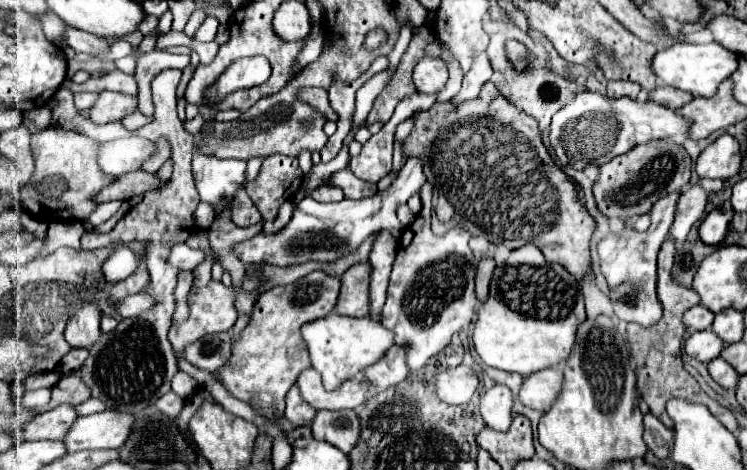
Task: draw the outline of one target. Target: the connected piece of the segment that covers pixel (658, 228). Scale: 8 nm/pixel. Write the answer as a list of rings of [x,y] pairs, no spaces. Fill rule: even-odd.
[[[666,196],[664,200],[656,202],[652,226],[646,232],[636,232],[632,224],[626,224],[622,232],[608,232],[598,242],[600,270],[610,288],[614,314],[624,322],[638,322],[642,326],[652,326],[662,316],[662,308],[656,298],[656,256],[660,244],[668,234],[668,228],[672,226],[674,208],[676,208],[676,198]]]

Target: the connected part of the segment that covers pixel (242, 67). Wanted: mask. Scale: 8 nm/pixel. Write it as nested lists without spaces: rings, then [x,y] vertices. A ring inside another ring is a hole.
[[[264,56],[238,59],[224,70],[224,76],[216,82],[216,96],[226,96],[228,92],[240,88],[252,88],[262,84],[270,76],[270,64]]]

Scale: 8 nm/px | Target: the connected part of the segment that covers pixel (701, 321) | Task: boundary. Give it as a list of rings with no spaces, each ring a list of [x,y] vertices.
[[[698,304],[698,306],[692,306],[690,310],[684,312],[684,324],[690,332],[696,332],[696,330],[708,330],[712,326],[712,320],[714,320],[714,314]]]

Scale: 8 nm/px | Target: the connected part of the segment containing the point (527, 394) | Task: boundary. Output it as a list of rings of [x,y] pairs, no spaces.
[[[548,368],[534,372],[524,378],[524,384],[520,388],[520,402],[534,410],[548,410],[552,406],[552,400],[556,400],[562,384],[562,370],[560,368]]]

